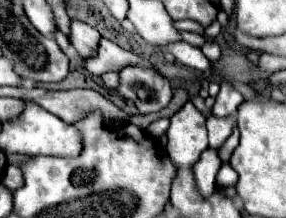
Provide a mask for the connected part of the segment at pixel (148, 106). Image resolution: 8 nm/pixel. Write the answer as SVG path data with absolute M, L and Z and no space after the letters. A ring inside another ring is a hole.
M126 67L120 71L122 85L118 93L126 99L132 99L138 115L150 115L164 109L172 99L172 89L168 79L164 79L154 69Z

